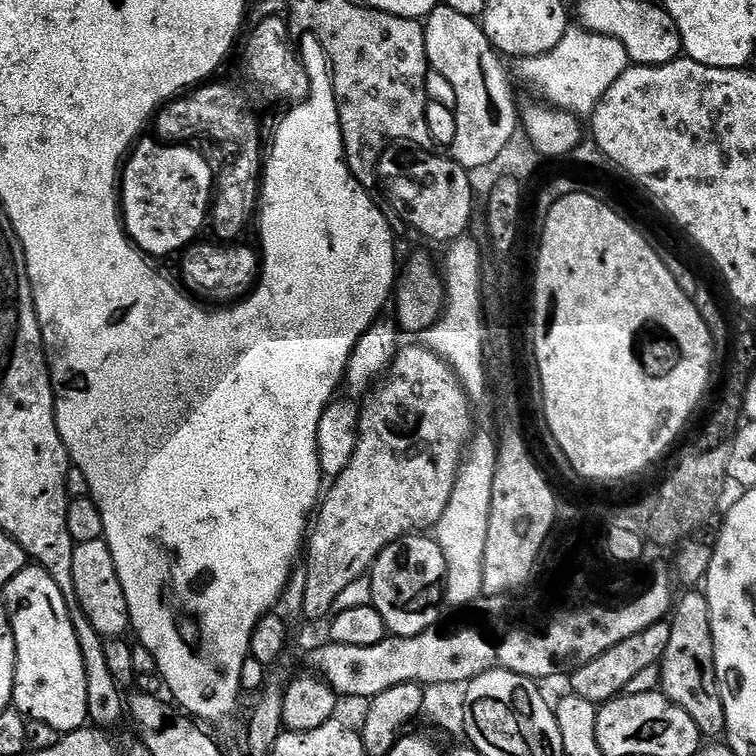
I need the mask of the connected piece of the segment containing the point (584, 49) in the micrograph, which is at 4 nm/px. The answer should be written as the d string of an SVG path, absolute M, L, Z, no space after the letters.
M569 26L562 42L558 42L550 54L536 57L531 65L532 76L545 96L541 97L580 118L591 117L602 94L606 94L606 90L610 90L610 86L614 86L616 79L629 67L630 61L622 42L601 32L589 32L583 26Z

